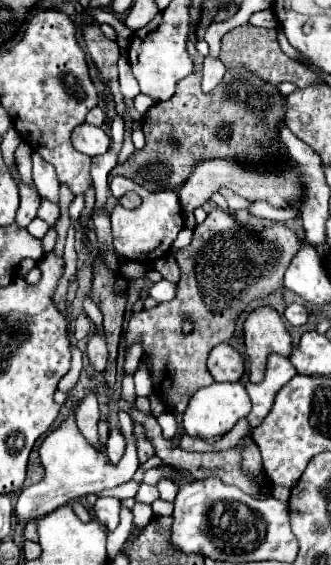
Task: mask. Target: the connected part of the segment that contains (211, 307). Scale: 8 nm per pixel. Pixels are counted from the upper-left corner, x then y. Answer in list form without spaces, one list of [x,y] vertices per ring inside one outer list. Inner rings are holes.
[[[212,210],[206,222],[194,228],[190,246],[178,250],[174,256],[182,272],[176,300],[162,302],[152,310],[134,312],[126,334],[126,344],[140,340],[144,352],[150,354],[154,392],[162,396],[168,410],[182,414],[192,394],[214,382],[206,366],[210,350],[234,334],[238,316],[252,300],[284,288],[284,272],[302,246],[304,242],[298,234],[280,222],[270,222],[260,228],[240,226],[236,218],[224,210]],[[198,250],[200,276],[196,276]],[[184,318],[194,322],[192,334],[182,334]]]

